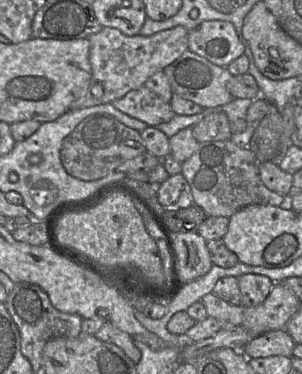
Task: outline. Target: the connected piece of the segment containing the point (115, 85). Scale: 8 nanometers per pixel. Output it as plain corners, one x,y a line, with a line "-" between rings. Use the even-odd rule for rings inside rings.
176,26
151,36
141,34
128,36
116,28
103,27
98,33
90,35
88,39
90,43
89,61
92,69
91,81
86,93
72,103
70,110
112,103
125,96
129,91
144,86
149,77
164,70
188,50
188,32
183,26

